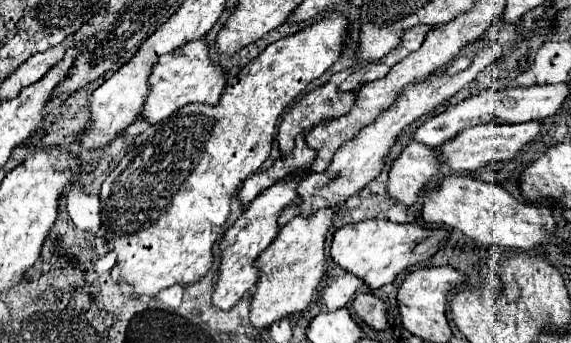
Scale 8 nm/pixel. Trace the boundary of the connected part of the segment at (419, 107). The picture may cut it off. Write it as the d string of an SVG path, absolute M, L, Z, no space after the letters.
M488 29L484 33L482 39L470 43L466 49L462 49L460 53L468 55L472 59L472 67L468 67L468 71L460 71L460 75L448 75L448 79L432 79L432 83L412 83L412 87L404 87L404 91L400 91L400 95L396 97L396 103L392 103L392 109L384 109L384 113L378 115L376 121L372 121L372 125L366 125L360 129L360 133L348 141L342 143L336 151L336 155L332 157L330 167L322 173L322 175L308 175L308 179L304 179L304 183L300 183L298 191L300 191L300 203L292 203L292 207L284 207L284 211L280 213L280 227L284 227L286 223L292 221L292 217L296 215L312 215L318 209L336 209L340 205L344 205L344 201L348 197L352 197L354 193L358 193L362 187L366 187L384 167L384 157L390 153L390 147L396 143L396 137L404 133L404 129L408 125L412 125L416 119L420 117L428 117L432 115L432 111L440 105L444 105L454 93L458 93L462 87L466 87L480 71L484 71L488 65L492 65L494 61L498 61L504 55L504 45L498 43L494 37L498 35L500 29Z

